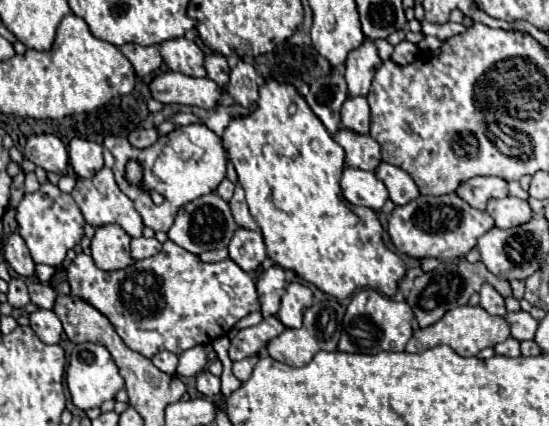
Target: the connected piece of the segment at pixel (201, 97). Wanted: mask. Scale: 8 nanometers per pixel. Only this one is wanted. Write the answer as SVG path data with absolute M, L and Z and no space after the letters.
M166 71L156 75L148 87L152 97L160 103L196 105L204 109L214 109L220 103L220 87L208 77L196 79L182 73Z

